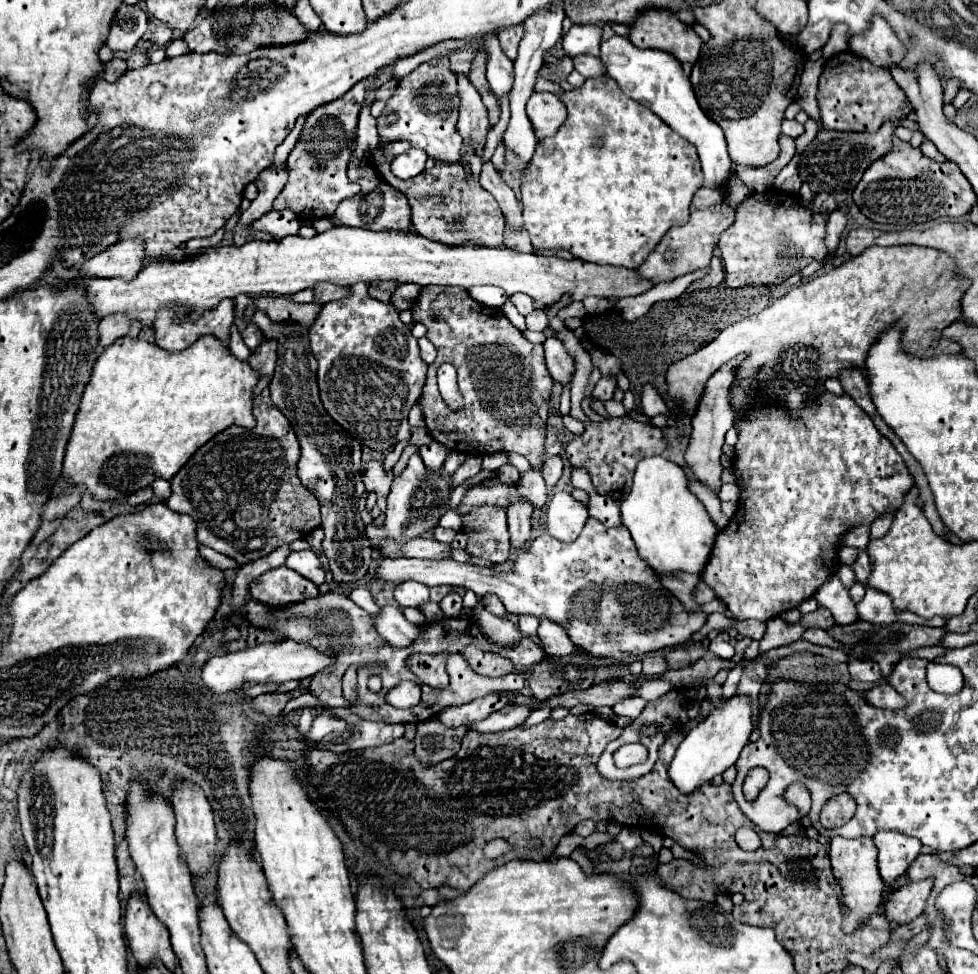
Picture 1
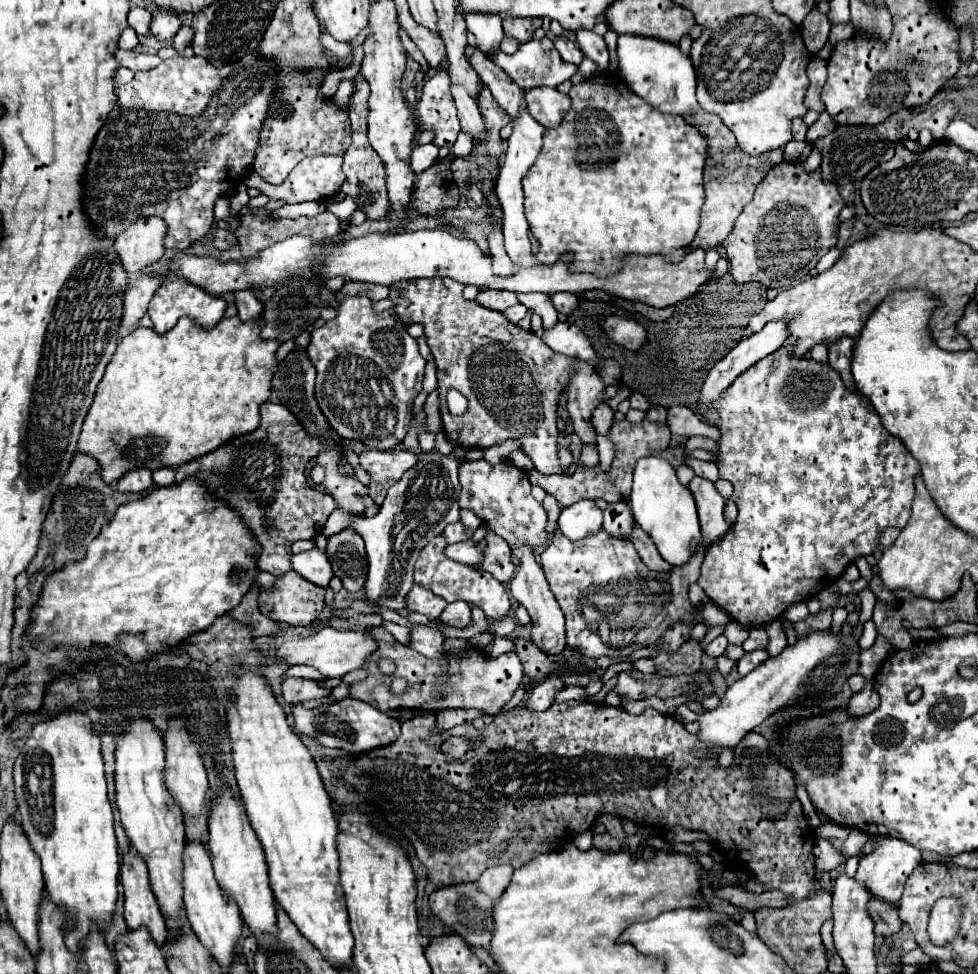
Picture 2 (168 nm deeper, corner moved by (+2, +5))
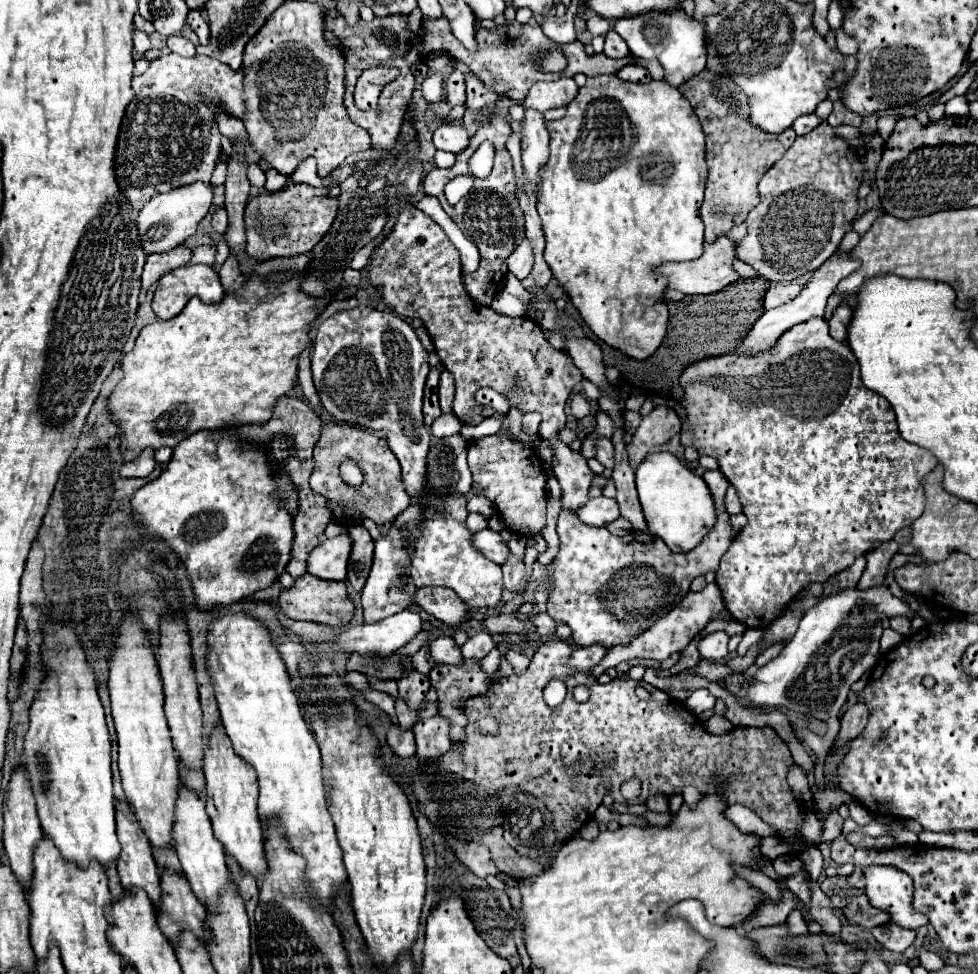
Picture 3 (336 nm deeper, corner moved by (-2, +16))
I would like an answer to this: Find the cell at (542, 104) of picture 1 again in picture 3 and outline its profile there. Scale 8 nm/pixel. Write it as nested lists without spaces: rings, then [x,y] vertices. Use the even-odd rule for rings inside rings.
[[[560,78],[558,82],[536,82],[530,88],[524,100],[524,106],[546,112],[550,108],[560,108],[570,104],[576,92],[578,92],[578,86],[572,78]]]

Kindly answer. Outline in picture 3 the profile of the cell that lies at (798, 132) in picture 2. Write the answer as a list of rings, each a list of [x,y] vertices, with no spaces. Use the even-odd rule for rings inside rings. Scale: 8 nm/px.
[[[808,114],[808,116],[800,116],[800,120],[796,120],[796,124],[792,124],[792,130],[796,132],[796,136],[806,136],[818,124],[820,124],[820,118],[816,114]]]

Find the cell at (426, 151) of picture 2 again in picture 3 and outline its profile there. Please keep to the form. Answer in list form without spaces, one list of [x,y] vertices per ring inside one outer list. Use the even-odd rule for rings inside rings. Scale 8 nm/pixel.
[[[452,122],[452,124],[442,124],[436,132],[434,132],[434,146],[438,150],[444,150],[444,152],[452,152],[452,154],[460,154],[462,150],[466,150],[470,146],[470,134],[468,130],[458,124],[458,122]]]

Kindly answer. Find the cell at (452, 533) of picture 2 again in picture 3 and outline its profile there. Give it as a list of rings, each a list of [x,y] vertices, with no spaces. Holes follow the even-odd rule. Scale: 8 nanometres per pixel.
[[[470,514],[468,520],[466,520],[466,526],[472,530],[472,532],[480,532],[484,528],[488,528],[488,522],[482,514]]]

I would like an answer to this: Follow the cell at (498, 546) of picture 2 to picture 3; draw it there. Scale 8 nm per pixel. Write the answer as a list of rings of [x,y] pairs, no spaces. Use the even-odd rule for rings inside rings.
[[[510,554],[508,564],[502,566],[502,572],[504,572],[504,588],[506,590],[510,590],[510,592],[524,592],[526,590],[526,586],[522,586],[522,584],[524,584],[524,580],[528,584],[530,578],[528,578],[526,568],[518,556]]]

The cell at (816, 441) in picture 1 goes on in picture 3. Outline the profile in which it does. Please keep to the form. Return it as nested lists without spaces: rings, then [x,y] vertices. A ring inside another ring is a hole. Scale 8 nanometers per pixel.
[[[822,318],[808,320],[804,324],[796,324],[788,328],[772,348],[758,352],[758,354],[744,354],[744,352],[732,352],[708,360],[700,360],[692,366],[688,366],[680,374],[680,386],[684,390],[684,400],[680,402],[686,410],[686,416],[682,418],[682,430],[680,430],[680,442],[682,446],[694,446],[700,456],[712,456],[718,460],[720,472],[728,478],[728,482],[736,488],[738,498],[742,502],[744,514],[748,518],[748,524],[740,530],[740,534],[732,540],[728,552],[724,554],[720,568],[716,572],[716,584],[722,592],[726,610],[736,622],[742,622],[746,628],[758,628],[766,630],[786,608],[788,604],[798,596],[798,592],[812,584],[812,582],[826,582],[830,576],[842,572],[848,568],[858,556],[872,552],[882,542],[890,542],[894,534],[902,528],[908,528],[922,512],[924,512],[924,478],[928,472],[932,472],[938,464],[936,456],[920,448],[918,444],[906,442],[896,424],[894,410],[890,402],[868,390],[860,380],[860,368],[854,352],[846,342],[838,342],[828,334],[828,322]]]

